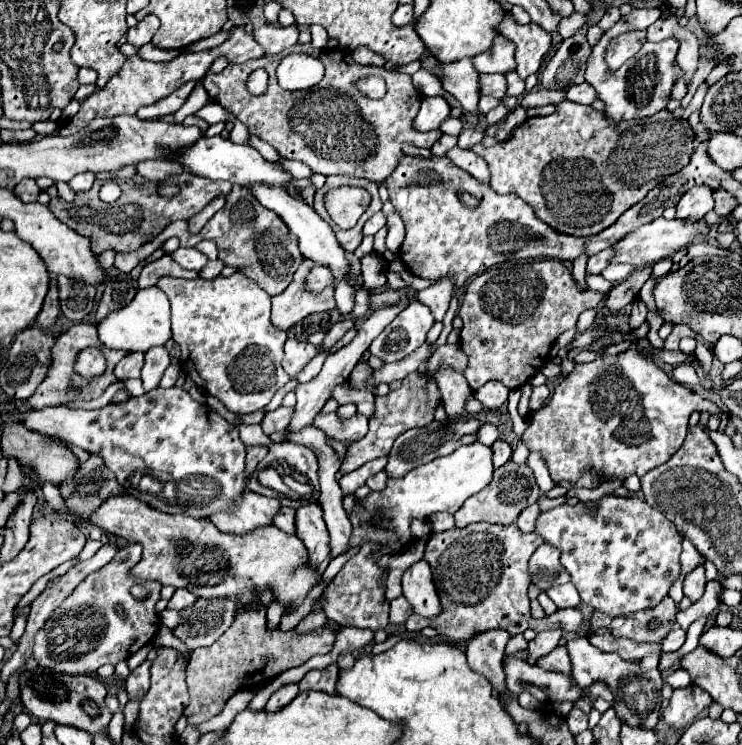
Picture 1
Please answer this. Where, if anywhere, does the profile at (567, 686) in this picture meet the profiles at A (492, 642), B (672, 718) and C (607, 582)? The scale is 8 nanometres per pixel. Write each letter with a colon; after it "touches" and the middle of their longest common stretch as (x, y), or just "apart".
A: touches (504, 672)
B: apart
C: apart

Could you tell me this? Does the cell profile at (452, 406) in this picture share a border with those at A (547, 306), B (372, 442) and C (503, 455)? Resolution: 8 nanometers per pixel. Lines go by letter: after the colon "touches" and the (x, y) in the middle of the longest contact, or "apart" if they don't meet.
A: touches (467, 382)
B: touches (437, 380)
C: apart

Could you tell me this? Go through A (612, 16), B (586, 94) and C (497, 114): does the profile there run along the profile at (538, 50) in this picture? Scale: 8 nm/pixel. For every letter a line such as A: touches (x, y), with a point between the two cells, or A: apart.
A: apart
B: apart
C: apart

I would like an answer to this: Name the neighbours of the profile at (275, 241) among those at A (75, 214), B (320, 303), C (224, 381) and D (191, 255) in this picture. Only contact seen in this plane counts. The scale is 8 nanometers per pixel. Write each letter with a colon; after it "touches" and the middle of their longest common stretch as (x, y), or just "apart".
A: touches (154, 237)
B: touches (291, 280)
C: touches (256, 283)
D: touches (186, 247)

